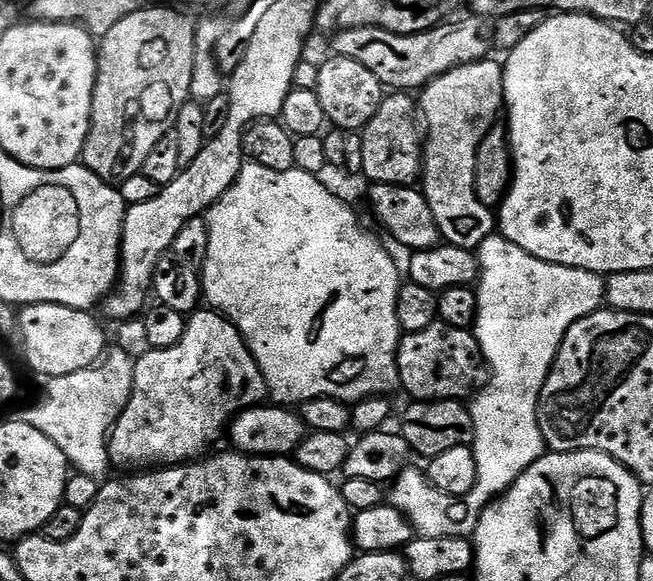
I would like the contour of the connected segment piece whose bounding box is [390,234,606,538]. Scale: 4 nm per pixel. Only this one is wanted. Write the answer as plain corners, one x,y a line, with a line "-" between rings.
493,234
485,238
478,249
478,295
478,339
480,354
484,358
488,373
486,383
470,400
472,425
476,435
470,445
476,459
474,490
462,497
440,492
428,483
427,475
422,474
421,469
419,472
415,466
405,468
391,485
392,492
390,488
391,507
395,508
419,535
430,538
471,537
484,508
497,496
502,496
531,464
538,462
538,458
545,455
544,439
536,413
536,406
540,403
540,391
548,377
544,368
551,370
570,326
605,307
606,280
598,272
542,262
534,258
534,254
514,246
514,242
510,242
506,237

